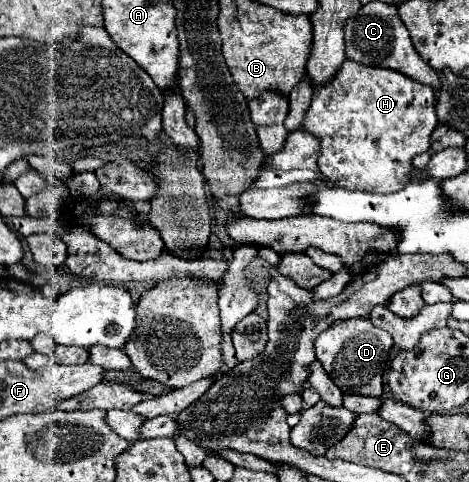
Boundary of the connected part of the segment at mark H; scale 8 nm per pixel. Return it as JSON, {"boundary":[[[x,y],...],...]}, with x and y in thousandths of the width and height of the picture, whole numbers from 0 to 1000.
{"boundary":[[[736,120],[731,137],[719,145],[706,170],[672,178],[672,195],[650,237],[646,266],[684,290],[676,340],[693,369],[740,394],[791,394],[829,402],[872,382],[881,328],[919,307],[919,274],[932,261],[928,212],[932,199],[919,178],[893,174],[842,145],[774,137],[770,129],[748,129],[744,120]]]}

